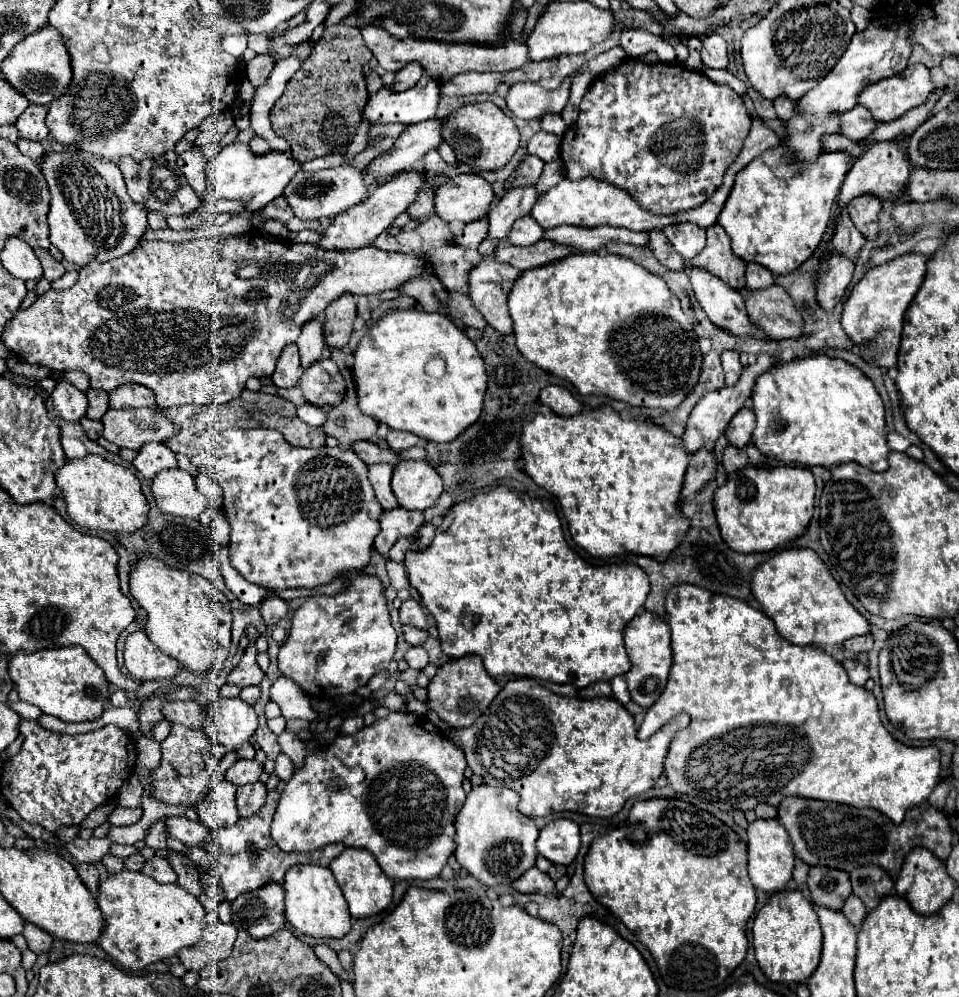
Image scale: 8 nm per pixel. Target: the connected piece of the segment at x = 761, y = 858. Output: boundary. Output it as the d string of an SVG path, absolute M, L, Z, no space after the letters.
M755 820L747 826L747 850L749 850L749 878L757 890L767 894L781 892L793 872L793 844L779 820Z

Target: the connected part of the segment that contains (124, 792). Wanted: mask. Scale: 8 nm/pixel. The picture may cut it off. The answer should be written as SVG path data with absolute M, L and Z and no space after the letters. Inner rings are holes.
M131 776L121 786L117 800L121 800L121 806L133 806L133 808L137 808L141 804L141 794L143 794L143 786L139 784L137 776Z

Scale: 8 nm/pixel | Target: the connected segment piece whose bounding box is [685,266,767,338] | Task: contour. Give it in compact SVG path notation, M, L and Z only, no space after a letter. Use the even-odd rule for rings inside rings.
M687 266L685 274L689 276L695 298L699 300L701 308L705 310L705 314L713 324L739 336L753 334L753 336L767 338L763 330L749 324L743 298L739 296L737 290L733 290L717 276L711 276L711 272L695 266Z

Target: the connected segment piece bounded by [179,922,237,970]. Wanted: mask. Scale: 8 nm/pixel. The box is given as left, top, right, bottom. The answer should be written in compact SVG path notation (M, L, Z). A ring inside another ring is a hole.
M223 922L211 924L203 932L199 944L183 948L179 952L179 960L187 970L201 970L207 964L225 960L233 950L235 938L237 938L237 928L233 924L223 924Z

